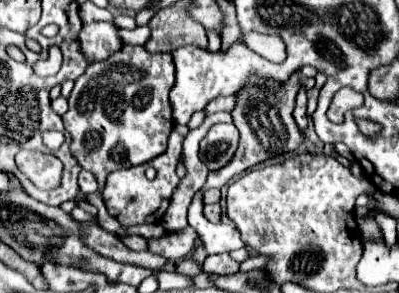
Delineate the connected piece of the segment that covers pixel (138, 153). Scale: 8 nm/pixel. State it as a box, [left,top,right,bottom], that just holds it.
[63,45,175,239]

